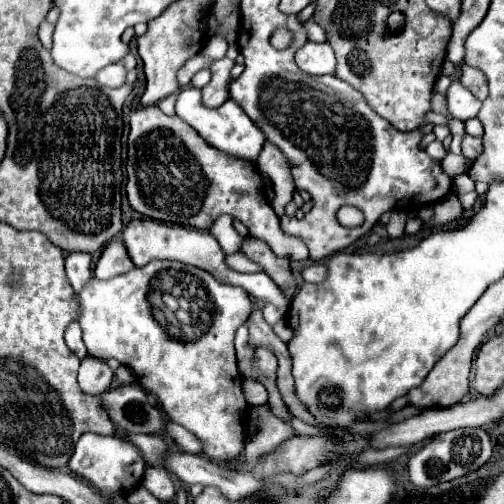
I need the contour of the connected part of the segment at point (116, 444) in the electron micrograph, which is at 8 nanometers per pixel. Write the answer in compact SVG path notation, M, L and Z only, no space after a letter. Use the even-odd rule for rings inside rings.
M86 432L84 436L80 436L68 466L78 476L86 478L98 492L110 496L114 492L128 492L130 488L138 486L142 480L146 462L142 460L138 448L132 446L128 440L120 436L100 436L100 434Z

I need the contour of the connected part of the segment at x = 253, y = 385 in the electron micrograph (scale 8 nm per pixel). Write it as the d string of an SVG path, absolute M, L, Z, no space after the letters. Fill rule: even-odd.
M244 380L244 396L246 396L246 402L250 406L266 404L266 400L268 400L266 388L260 382L256 382L256 380Z

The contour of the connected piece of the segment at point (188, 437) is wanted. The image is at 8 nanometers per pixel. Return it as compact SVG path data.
M168 422L166 434L180 446L180 450L184 450L184 452L196 452L196 454L202 452L202 442L192 432L184 430L182 426L178 426L174 422Z

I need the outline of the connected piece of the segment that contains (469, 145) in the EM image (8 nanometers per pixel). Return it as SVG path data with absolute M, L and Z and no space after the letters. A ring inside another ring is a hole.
M464 136L462 140L462 154L468 158L468 160L476 160L482 152L482 138L472 138L472 136Z

